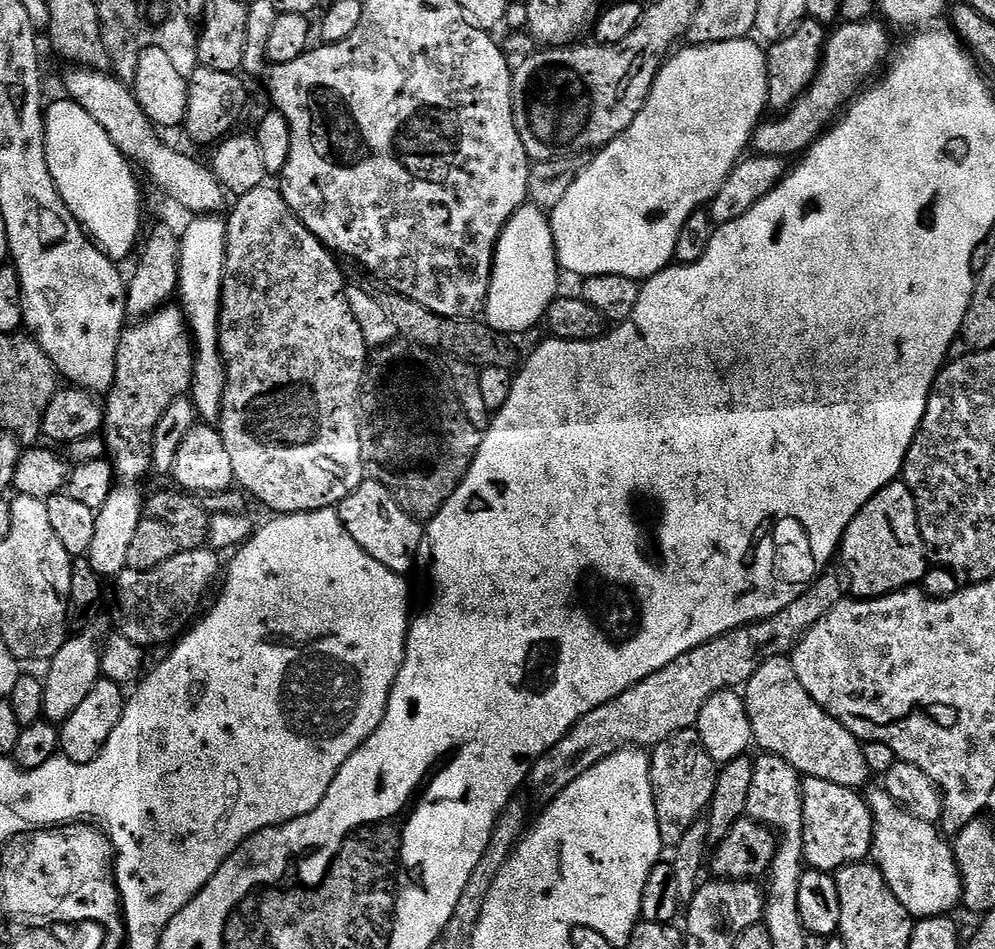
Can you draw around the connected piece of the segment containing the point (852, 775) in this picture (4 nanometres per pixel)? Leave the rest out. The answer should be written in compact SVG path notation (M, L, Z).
M772 654L761 660L758 670L743 685L742 695L752 738L761 753L790 762L801 777L813 776L838 786L863 789L863 784L870 779L864 744L806 694L806 686L798 682L798 674L794 674L787 655Z

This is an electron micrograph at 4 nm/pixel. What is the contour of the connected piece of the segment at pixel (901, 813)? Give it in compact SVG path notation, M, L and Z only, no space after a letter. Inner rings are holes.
M876 786L872 793L867 793L866 799L874 822L871 859L886 878L890 890L894 890L894 898L914 918L955 913L955 908L959 909L962 904L960 871L953 845L943 840L941 829L914 818L883 787Z

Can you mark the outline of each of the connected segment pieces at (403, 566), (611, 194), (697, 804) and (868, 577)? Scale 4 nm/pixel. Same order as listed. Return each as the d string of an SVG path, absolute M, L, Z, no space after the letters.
M366 478L354 490L354 494L347 496L338 506L342 526L346 526L346 534L366 553L374 562L382 562L390 570L401 574L416 564L416 555L426 544L426 528L419 520L415 520L398 502L394 502L394 494L382 486L382 482Z
M745 38L701 48L684 46L669 55L638 118L577 171L576 181L562 202L550 210L557 262L565 273L573 272L579 278L621 276L643 282L673 263L678 238L690 214L711 205L722 190L722 182L749 151L752 135L765 119L768 75L766 52L759 46L755 39Z
M687 728L684 732L666 738L666 742L657 744L651 749L650 759L652 793L658 814L658 834L665 849L674 850L678 842L682 842L686 830L690 830L690 826L694 826L694 822L707 813L708 806L712 803L718 765L702 746L700 735L695 728Z
M893 482L886 485L850 522L844 531L844 538L838 549L838 564L844 567L843 579L846 581L846 592L849 597L857 600L873 600L891 592L901 592L903 588L919 585L930 567L930 553L924 547L922 530L919 529L918 510L914 502L914 494L903 482Z

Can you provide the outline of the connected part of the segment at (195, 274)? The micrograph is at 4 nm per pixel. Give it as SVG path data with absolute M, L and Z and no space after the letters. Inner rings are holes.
M198 216L191 220L194 221L189 224L184 236L182 234L180 238L177 295L187 327L192 333L194 351L197 355L190 399L197 417L212 424L220 417L226 382L224 359L219 347L219 322L227 225L223 219L216 216Z

